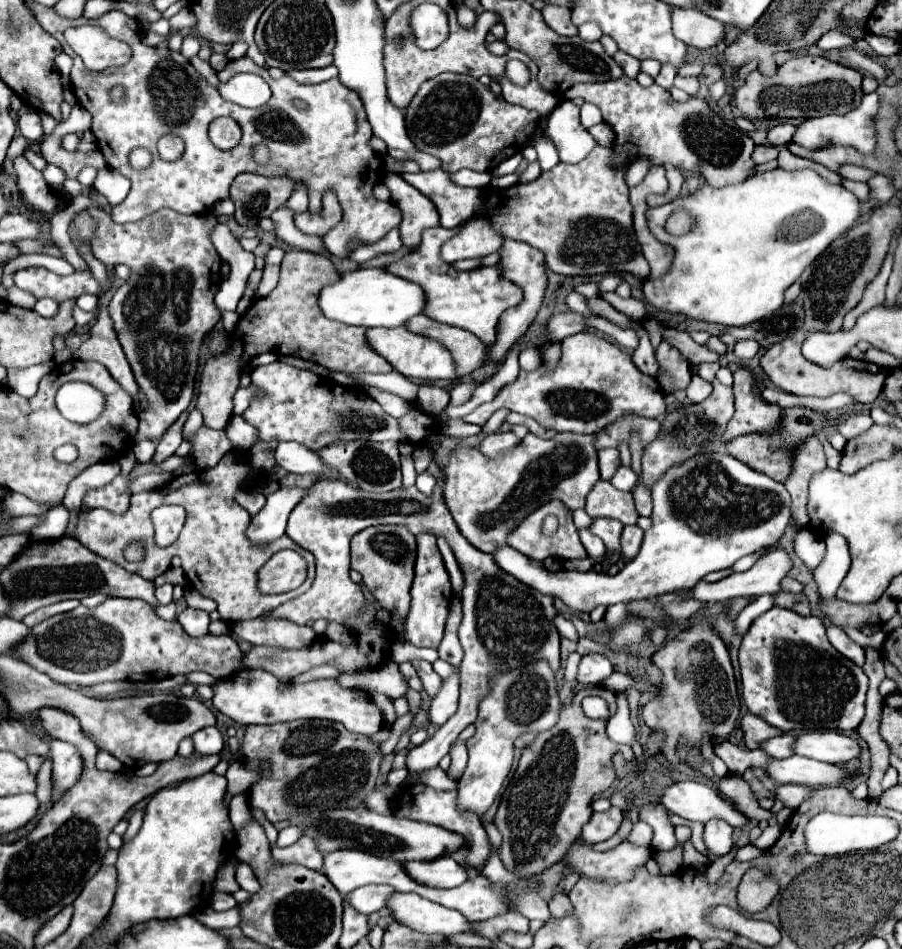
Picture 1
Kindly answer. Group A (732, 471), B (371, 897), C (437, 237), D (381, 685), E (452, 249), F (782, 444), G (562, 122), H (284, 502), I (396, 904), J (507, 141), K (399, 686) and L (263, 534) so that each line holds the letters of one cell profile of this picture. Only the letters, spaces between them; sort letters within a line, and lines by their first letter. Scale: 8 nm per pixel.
A
B
C
D K
E
F
G
H L
I
J

